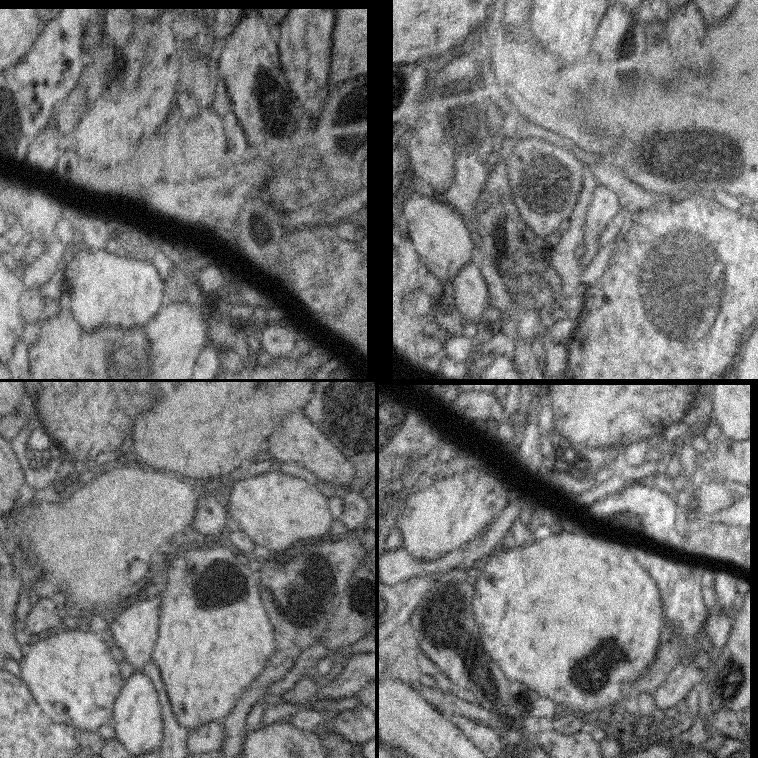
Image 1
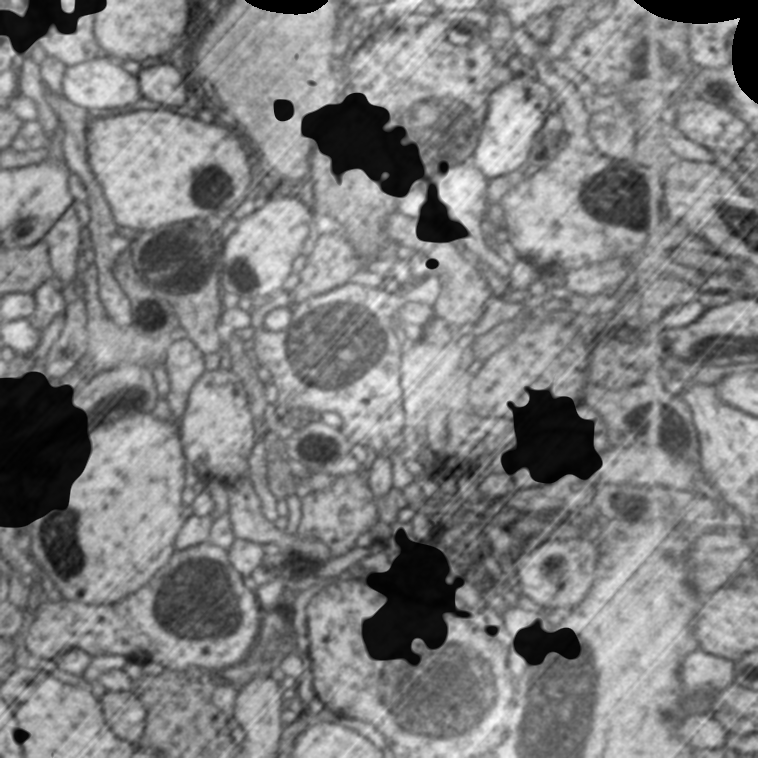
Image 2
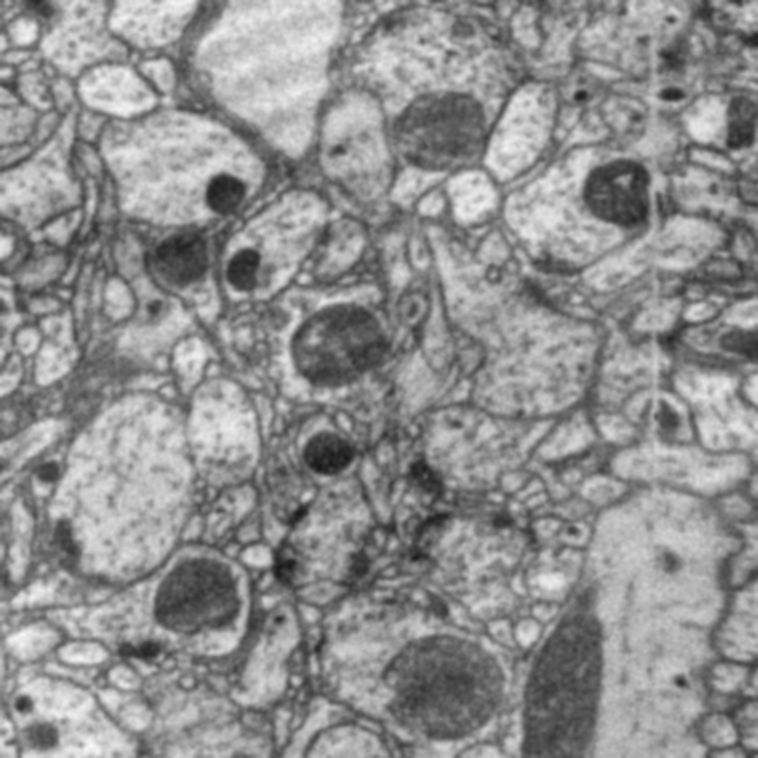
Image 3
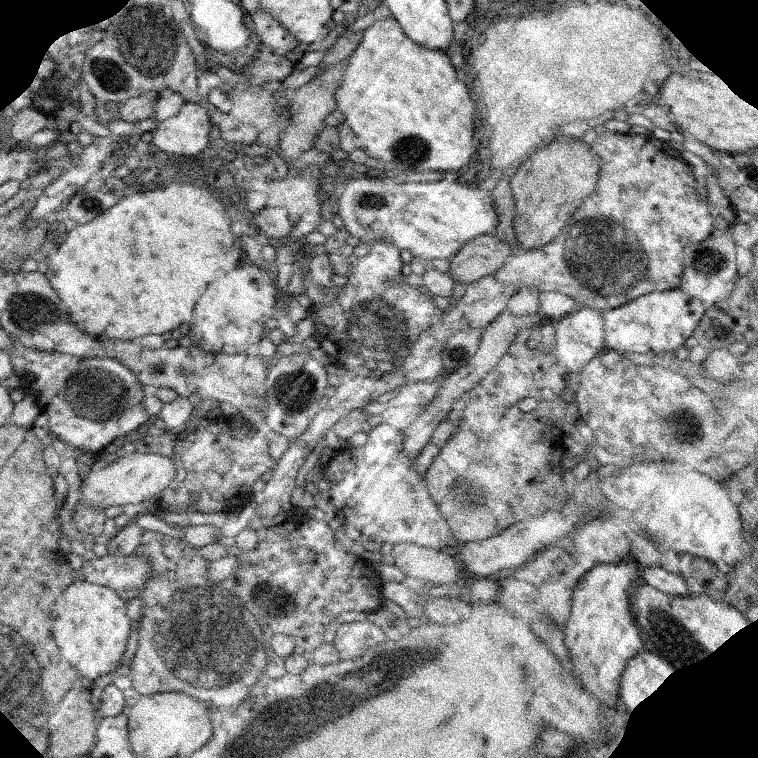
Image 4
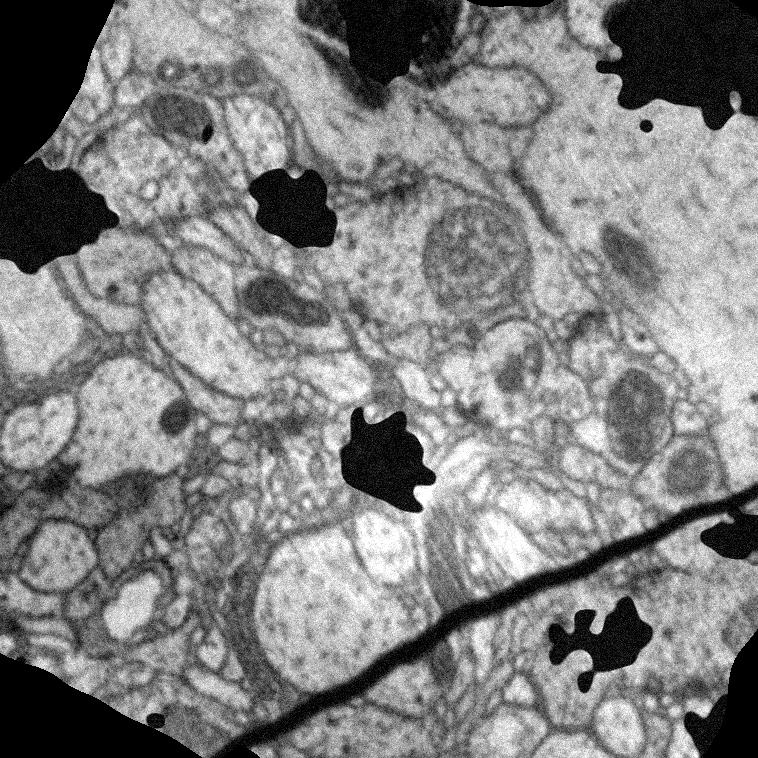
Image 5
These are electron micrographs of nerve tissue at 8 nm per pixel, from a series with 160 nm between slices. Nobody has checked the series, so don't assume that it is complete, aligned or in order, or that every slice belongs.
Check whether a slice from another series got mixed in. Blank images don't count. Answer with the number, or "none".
none

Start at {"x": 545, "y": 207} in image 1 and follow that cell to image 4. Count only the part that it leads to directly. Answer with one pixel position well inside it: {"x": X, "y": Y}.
{"x": 353, "y": 639}

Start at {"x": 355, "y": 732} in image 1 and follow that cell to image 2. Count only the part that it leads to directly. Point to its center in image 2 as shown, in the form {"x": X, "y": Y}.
{"x": 49, "y": 303}

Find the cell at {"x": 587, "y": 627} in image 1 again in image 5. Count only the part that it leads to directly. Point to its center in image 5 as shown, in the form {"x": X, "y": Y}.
{"x": 322, "y": 624}

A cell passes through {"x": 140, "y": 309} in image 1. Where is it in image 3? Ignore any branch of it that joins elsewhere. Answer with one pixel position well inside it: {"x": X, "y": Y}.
{"x": 524, "y": 130}

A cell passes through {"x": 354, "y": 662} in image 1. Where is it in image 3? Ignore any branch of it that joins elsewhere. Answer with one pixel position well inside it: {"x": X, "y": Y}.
{"x": 60, "y": 231}

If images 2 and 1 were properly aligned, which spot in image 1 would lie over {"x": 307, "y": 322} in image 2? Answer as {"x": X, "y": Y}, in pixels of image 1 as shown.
{"x": 346, "y": 436}

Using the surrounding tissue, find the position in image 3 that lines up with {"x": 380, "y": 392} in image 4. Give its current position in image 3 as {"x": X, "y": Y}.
{"x": 389, "y": 387}

